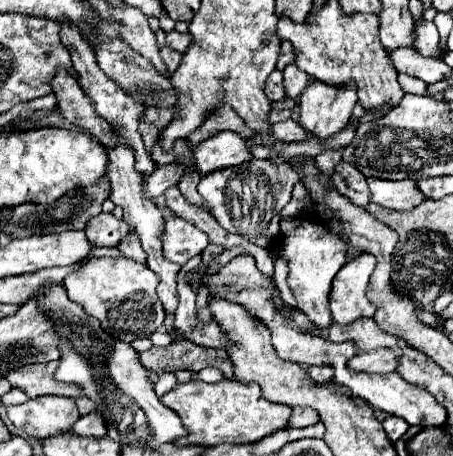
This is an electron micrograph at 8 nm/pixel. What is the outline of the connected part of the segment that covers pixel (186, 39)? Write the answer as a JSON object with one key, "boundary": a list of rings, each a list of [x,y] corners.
{"boundary":[[[172,30],[172,32],[168,32],[168,34],[166,34],[166,44],[168,44],[168,46],[172,46],[174,50],[184,52],[184,50],[188,50],[188,46],[192,44],[192,36],[190,36],[188,32],[186,32],[186,34],[180,34],[180,32]]]}

